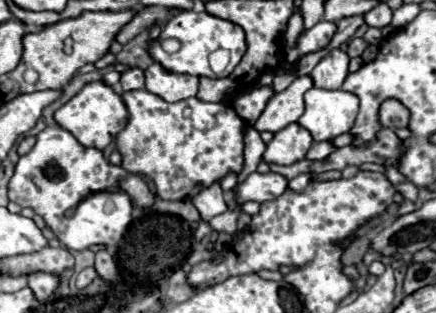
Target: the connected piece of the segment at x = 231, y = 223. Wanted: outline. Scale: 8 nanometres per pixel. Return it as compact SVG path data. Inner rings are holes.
M225 211L223 215L213 217L209 221L209 225L211 225L213 231L235 235L235 231L237 231L237 217L239 217L239 211Z

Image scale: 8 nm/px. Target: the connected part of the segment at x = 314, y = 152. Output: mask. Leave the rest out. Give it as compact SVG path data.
M325 141L325 143L313 143L313 147L311 147L309 153L307 153L307 159L323 161L323 159L327 159L333 151L335 151L335 145L333 145L331 141Z

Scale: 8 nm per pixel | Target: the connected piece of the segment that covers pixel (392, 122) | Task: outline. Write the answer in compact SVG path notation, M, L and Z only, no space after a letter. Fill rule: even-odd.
M387 99L379 107L379 121L383 127L407 127L409 109L397 99Z

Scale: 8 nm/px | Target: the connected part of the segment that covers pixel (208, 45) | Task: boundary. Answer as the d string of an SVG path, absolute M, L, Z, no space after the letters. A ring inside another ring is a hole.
M179 11L175 13L175 17L163 25L163 31L159 35L157 41L151 41L149 43L149 51L151 51L151 57L161 63L167 71L171 73L187 73L187 75L197 75L197 77L217 77L211 67L209 67L209 61L207 61L207 55L209 51L215 51L215 49L229 49L231 51L231 63L227 65L227 69L221 73L221 77L229 77L233 73L233 69L237 67L237 63L241 61L241 57L245 55L247 51L247 41L245 41L245 31L233 23L233 21L227 21L227 19L219 19L215 15L209 15L209 13L195 13L195 11ZM169 37L175 37L181 41L181 49L173 55L165 53L163 47L161 47L161 41L163 39L169 39Z

